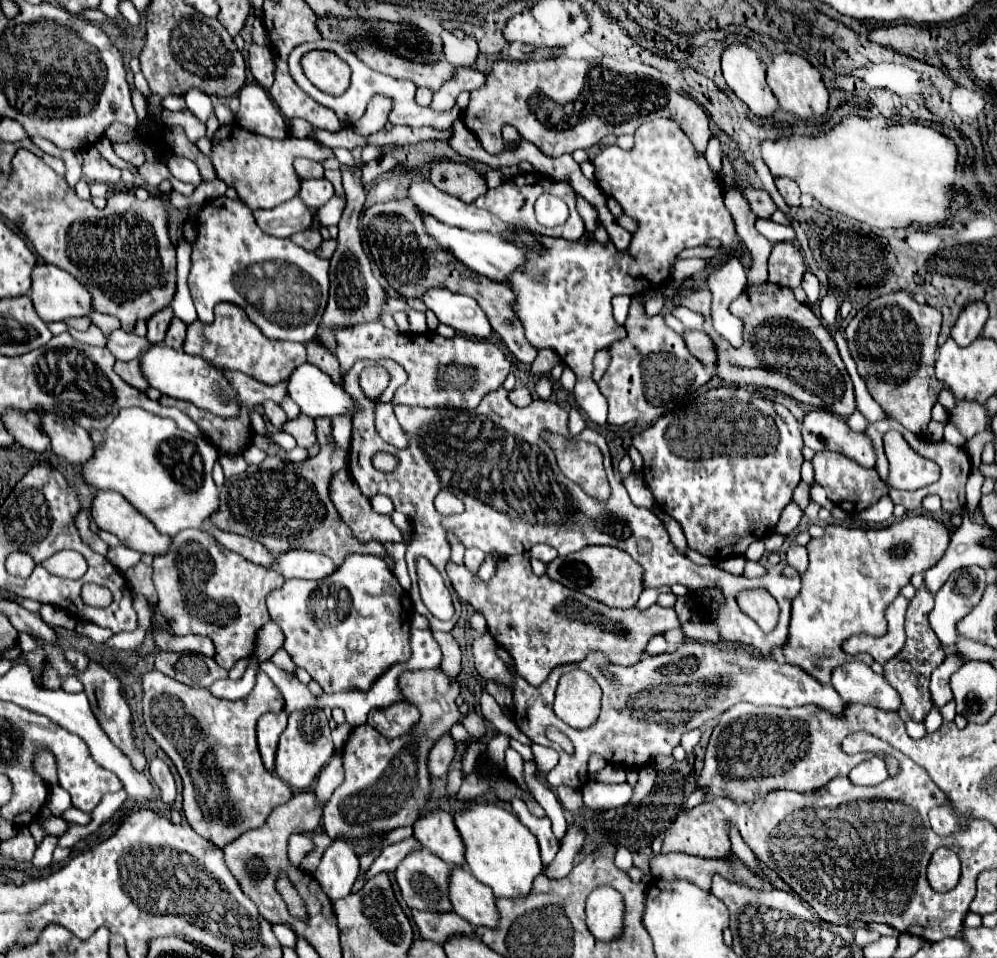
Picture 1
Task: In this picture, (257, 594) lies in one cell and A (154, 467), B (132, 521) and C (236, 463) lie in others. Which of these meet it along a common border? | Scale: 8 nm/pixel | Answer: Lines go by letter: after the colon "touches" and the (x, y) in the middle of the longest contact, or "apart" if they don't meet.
A: touches (187, 529)
B: touches (167, 549)
C: apart

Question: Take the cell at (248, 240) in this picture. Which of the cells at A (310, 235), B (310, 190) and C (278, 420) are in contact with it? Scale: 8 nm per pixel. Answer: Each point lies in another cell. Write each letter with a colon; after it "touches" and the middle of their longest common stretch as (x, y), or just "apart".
A: touches (300, 246)
B: apart
C: apart

